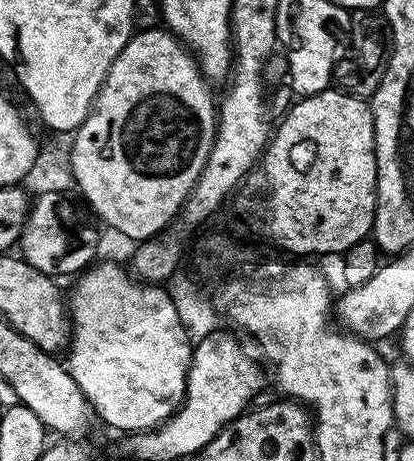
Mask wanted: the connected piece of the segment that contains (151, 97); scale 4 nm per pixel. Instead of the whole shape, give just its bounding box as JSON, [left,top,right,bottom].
[69,29,217,241]

